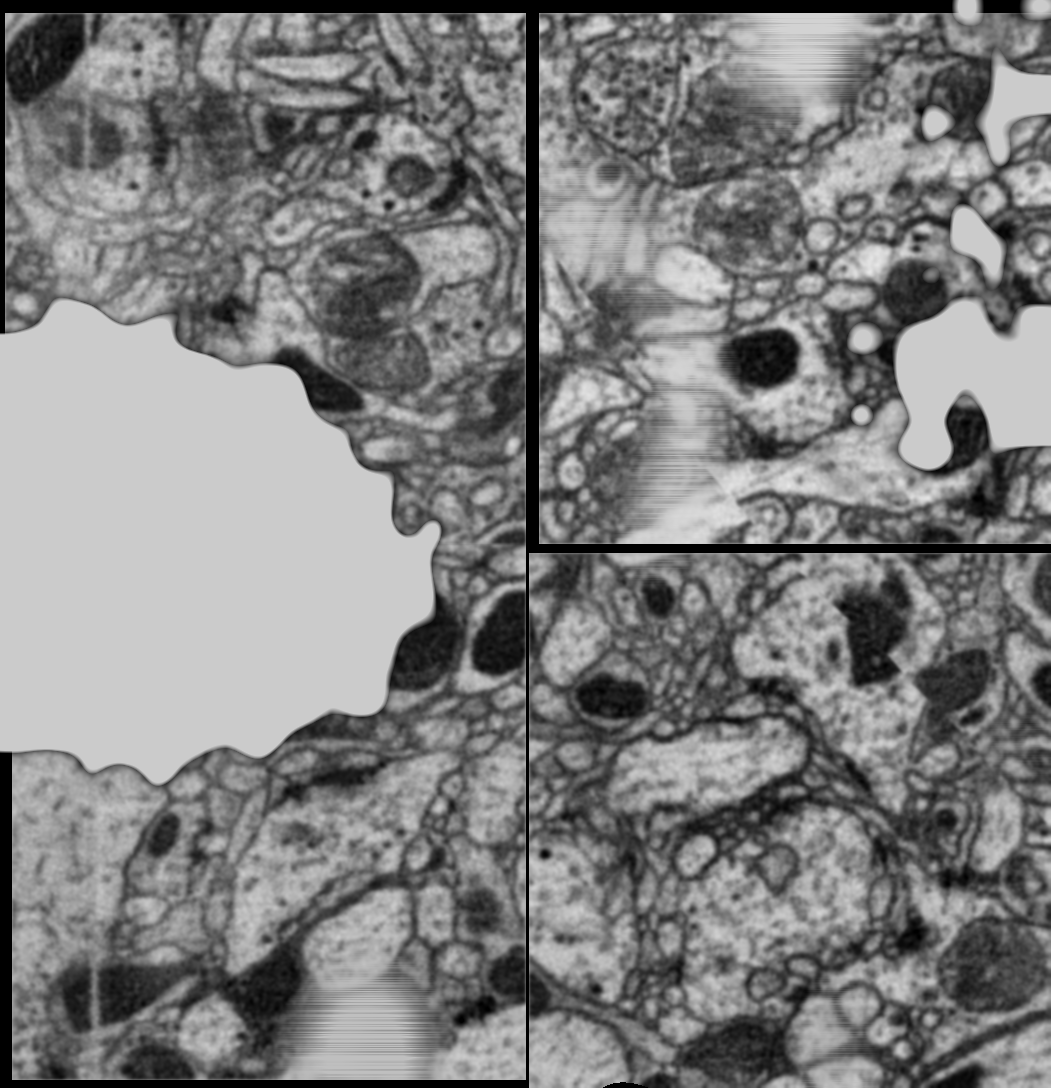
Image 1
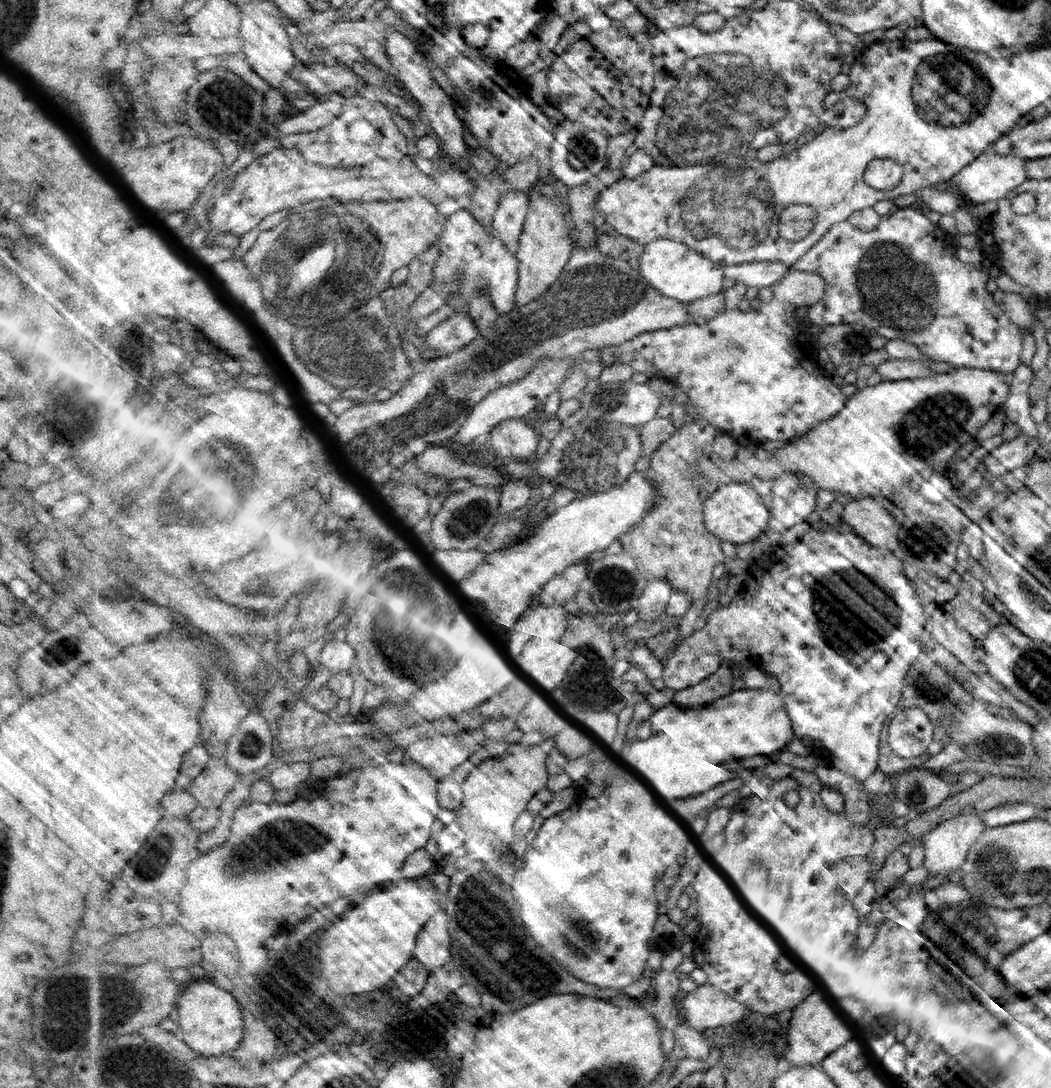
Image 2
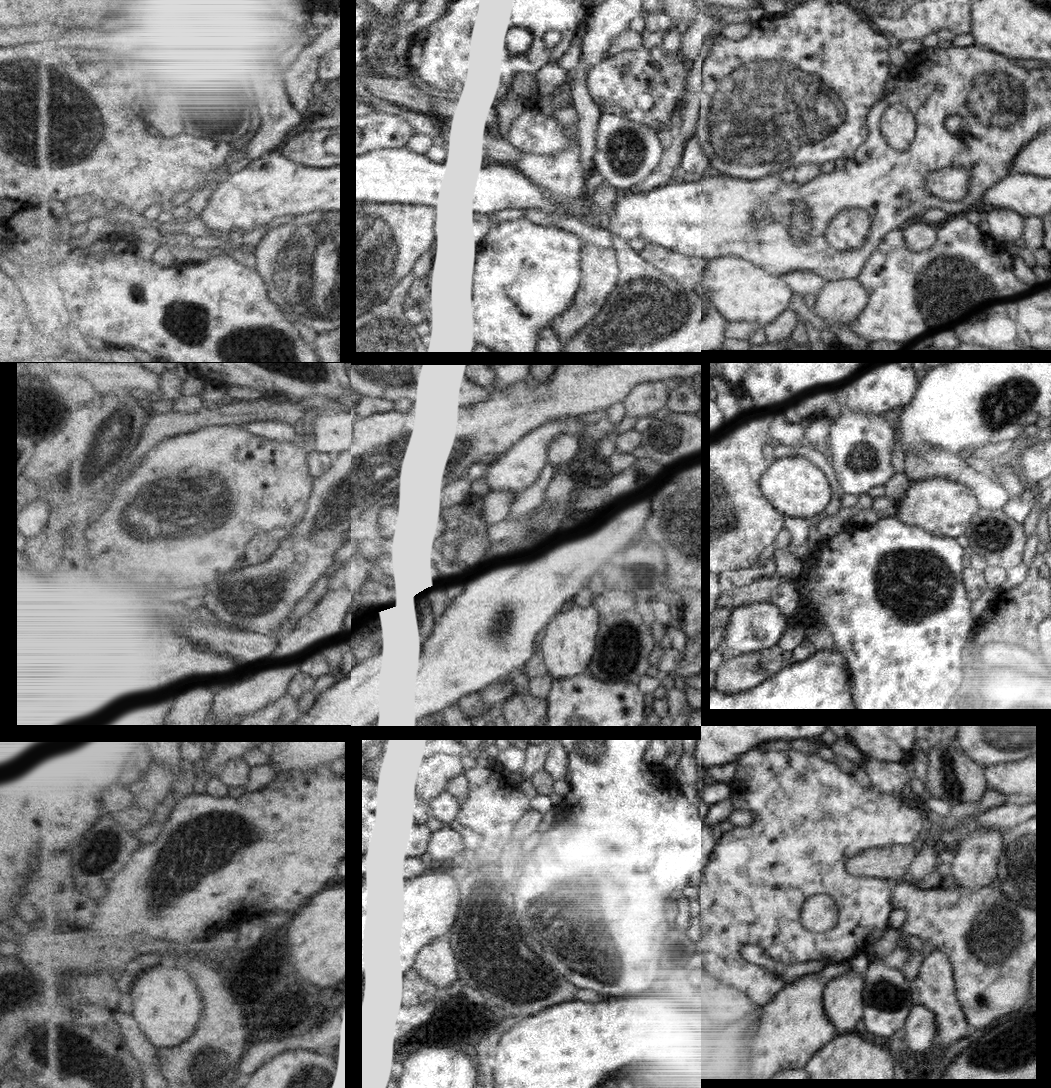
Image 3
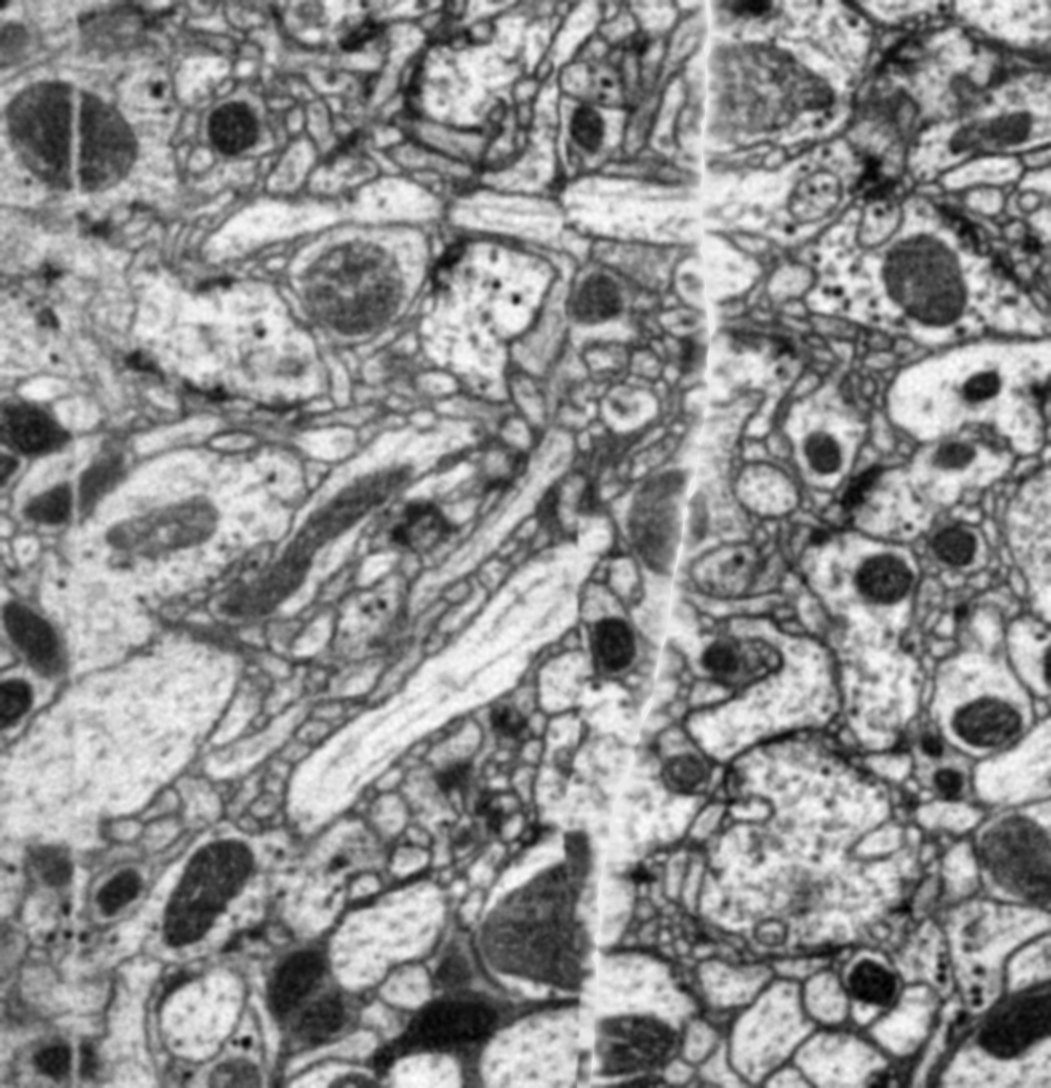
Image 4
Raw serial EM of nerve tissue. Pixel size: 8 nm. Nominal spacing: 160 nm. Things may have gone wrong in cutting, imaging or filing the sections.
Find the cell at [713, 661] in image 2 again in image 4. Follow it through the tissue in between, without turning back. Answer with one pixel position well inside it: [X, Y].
[805, 693]

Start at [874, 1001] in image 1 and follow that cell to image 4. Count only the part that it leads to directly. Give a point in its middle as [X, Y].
[826, 999]

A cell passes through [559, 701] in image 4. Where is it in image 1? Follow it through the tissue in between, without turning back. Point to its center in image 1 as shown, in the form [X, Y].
[582, 636]

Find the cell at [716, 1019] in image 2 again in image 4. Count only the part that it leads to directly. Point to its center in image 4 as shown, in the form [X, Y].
[723, 985]

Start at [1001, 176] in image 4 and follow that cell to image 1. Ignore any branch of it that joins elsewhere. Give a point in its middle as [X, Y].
[1034, 184]

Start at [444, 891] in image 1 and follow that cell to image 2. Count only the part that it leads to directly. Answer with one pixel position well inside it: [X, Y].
[434, 946]

